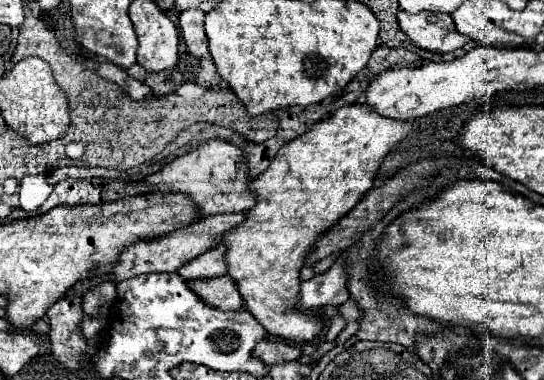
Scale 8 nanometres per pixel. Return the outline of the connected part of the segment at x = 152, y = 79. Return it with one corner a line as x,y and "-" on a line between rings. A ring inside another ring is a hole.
164,70
164,72
148,72
144,82
152,88
154,96
164,96
174,92
182,84
182,74
178,70

